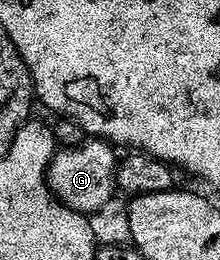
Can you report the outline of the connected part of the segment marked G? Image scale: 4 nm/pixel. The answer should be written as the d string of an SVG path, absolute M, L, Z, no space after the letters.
M86 137L77 146L66 146L54 153L47 175L49 190L67 208L86 216L93 214L115 196L118 161L118 151L104 138Z

